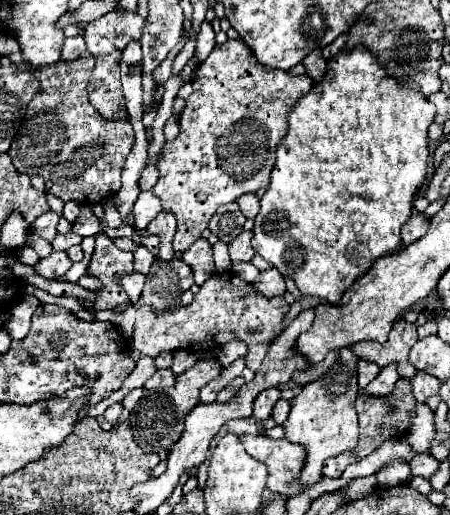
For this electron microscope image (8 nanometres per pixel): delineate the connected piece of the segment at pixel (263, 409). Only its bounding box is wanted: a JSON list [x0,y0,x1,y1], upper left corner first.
[252,387,280,433]

